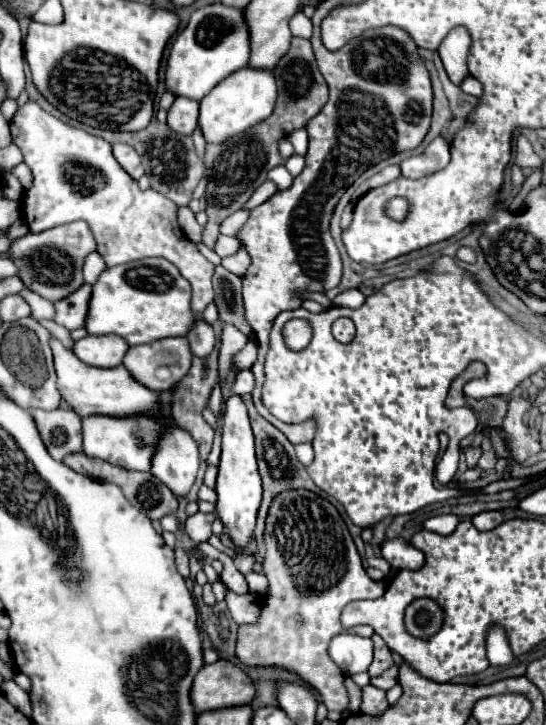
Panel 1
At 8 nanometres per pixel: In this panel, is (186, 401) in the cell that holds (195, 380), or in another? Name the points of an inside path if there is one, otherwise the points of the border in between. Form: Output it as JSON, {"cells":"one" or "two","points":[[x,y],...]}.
{"cells":"one","points":[[187,388]]}

